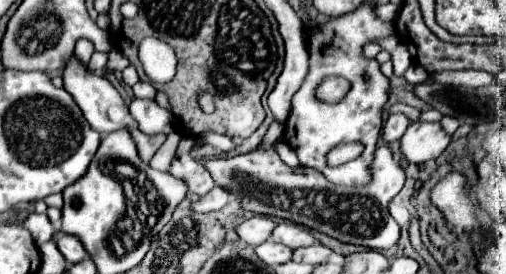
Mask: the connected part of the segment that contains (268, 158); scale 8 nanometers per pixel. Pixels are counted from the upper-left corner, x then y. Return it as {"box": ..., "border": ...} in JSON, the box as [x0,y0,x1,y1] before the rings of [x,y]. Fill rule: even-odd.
{"box":[200,136,404,250],"border":[[[278,136],[270,146],[256,146],[248,154],[238,154],[232,158],[212,158],[200,160],[200,164],[210,172],[216,186],[234,194],[246,212],[256,212],[262,216],[284,218],[294,224],[302,224],[310,230],[318,230],[340,242],[364,246],[372,250],[392,248],[400,238],[400,226],[388,212],[388,202],[404,186],[404,170],[394,160],[388,146],[380,146],[374,152],[374,162],[370,164],[372,180],[366,186],[338,186],[328,182],[318,170],[312,168],[286,168],[280,160],[276,146],[286,142]]]}

